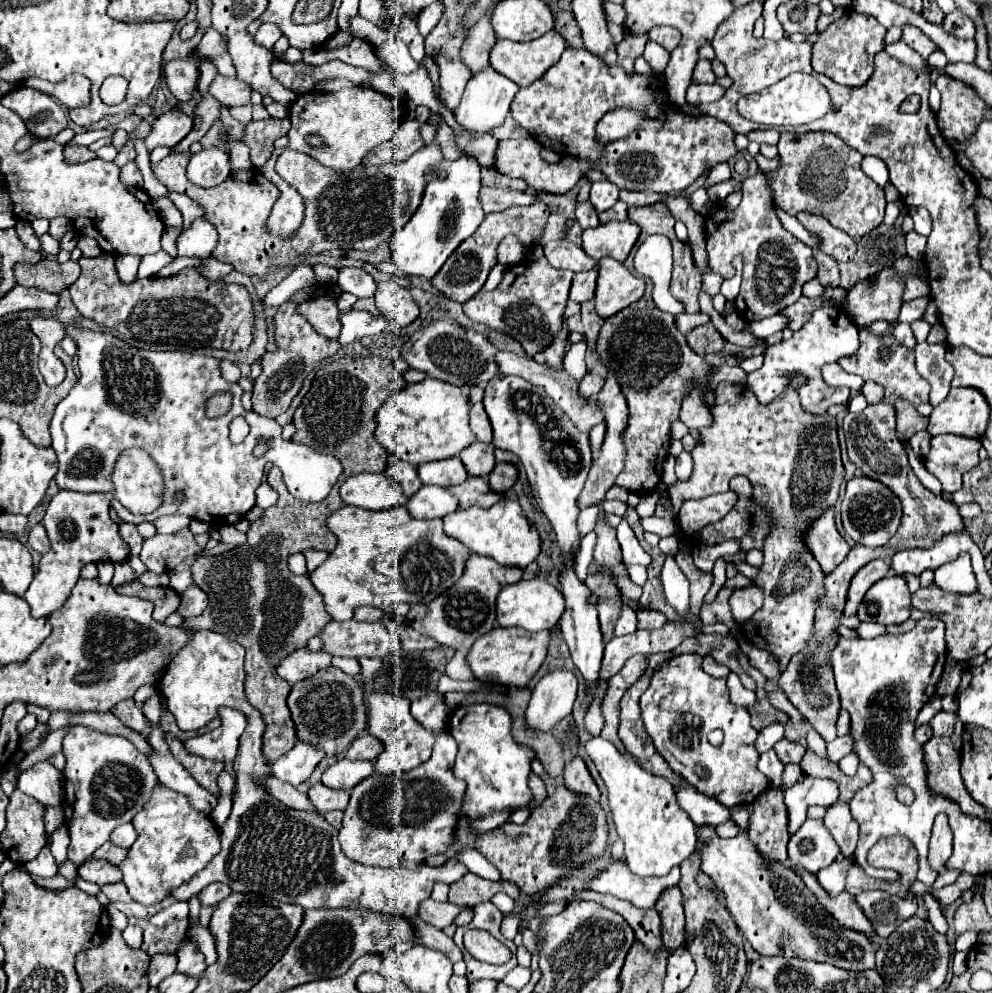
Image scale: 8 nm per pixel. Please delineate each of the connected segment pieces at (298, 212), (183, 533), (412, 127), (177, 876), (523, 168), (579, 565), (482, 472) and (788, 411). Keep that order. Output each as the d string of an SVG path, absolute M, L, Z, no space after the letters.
M274 152L271 158L260 167L260 172L280 190L280 196L275 202L272 212L267 220L269 230L281 236L291 236L297 228L299 222L303 220L304 202L301 195L284 181L280 180L275 171L275 163L281 152Z
M183 528L175 534L161 536L155 534L143 542L141 562L155 574L163 574L175 570L185 558L190 558L203 552L195 542L194 535L189 528Z
M411 120L411 122L403 122L397 130L397 134L375 146L373 150L369 150L363 156L363 166L377 166L377 164L387 164L387 162L397 162L403 158L409 158L415 150L419 150L423 146L423 138L419 134L419 122Z
M161 784L155 786L143 812L133 818L133 826L139 836L129 848L127 860L119 868L131 898L143 906L159 904L173 888L189 882L221 848L219 830L213 822L205 814L191 810L187 806L187 798L181 798L181 794L175 794Z
M525 138L525 140L501 140L499 142L499 150L497 150L497 164L495 164L495 168L501 174L509 174L513 178L527 180L527 184L531 188L535 188L535 190L545 190L545 192L553 192L553 194L569 192L589 170L595 170L597 168L587 158L567 160L567 156L559 164L549 164L549 162L545 162L541 158L539 150L541 150L539 142L535 142L531 138Z
M593 531L585 535L581 541L580 552L575 557L575 573L580 580L586 580L588 567L593 561L596 540L597 536Z
M475 442L471 446L467 446L461 454L459 454L461 462L465 464L467 472L471 476L487 476L493 468L495 468L495 456L493 456L493 444L483 444L483 442Z
M794 375L785 392L767 406L759 404L755 394L751 394L749 386L721 382L715 388L715 410L713 410L715 422L711 428L701 430L703 442L701 442L701 446L695 446L691 452L693 462L695 462L691 478L677 480L669 488L669 498L671 498L675 514L677 514L683 500L703 498L703 496L711 496L717 492L727 492L729 480L737 474L745 474L751 480L753 502L765 510L765 514L769 518L769 534L767 534L765 546L763 546L765 562L761 566L759 576L753 578L753 582L759 588L763 588L765 602L763 602L763 608L757 610L753 614L751 622L747 622L747 626L743 626L743 628L747 632L757 632L757 634L745 634L745 636L755 646L775 654L781 664L781 670L785 668L785 664L789 662L789 658L793 654L797 654L799 650L803 650L809 644L809 640L815 634L817 610L821 608L821 602L825 598L825 572L821 570L813 552L805 544L805 534L809 532L813 522L837 502L839 488L841 488L841 482L845 476L835 418L831 418L827 414L823 414L823 416L807 414L799 404L798 387L805 381L804 376Z

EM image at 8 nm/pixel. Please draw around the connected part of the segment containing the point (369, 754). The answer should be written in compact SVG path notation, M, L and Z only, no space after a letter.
M363 732L359 738L355 738L349 746L349 750L345 752L345 758L349 760L363 760L363 758L369 758L371 762L377 760L377 756L381 754L383 750L383 744L371 736L369 732Z

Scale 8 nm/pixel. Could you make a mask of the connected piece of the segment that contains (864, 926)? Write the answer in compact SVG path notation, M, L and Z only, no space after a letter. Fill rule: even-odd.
M797 872L803 882L807 884L807 888L813 892L813 896L817 898L819 904L823 904L823 908L847 930L855 930L863 936L867 936L869 940L873 940L877 934L871 928L871 922L867 922L865 914L859 910L859 906L853 902L853 896L849 892L841 892L837 898L829 898L827 892L819 886L815 874L803 874Z

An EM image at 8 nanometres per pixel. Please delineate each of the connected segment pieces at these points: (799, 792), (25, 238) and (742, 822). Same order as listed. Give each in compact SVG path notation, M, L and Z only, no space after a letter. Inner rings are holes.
M803 774L791 788L785 790L785 804L789 810L789 834L805 820L809 806L829 806L839 798L839 788L831 778L815 778Z
M19 220L17 226L15 226L15 230L19 234L19 240L25 244L25 248L35 250L35 252L41 252L41 244L39 244L38 236L34 233L30 222Z
M751 804L747 806L735 806L733 808L733 820L737 822L737 826L741 826L741 830L747 828L747 818L751 816Z

